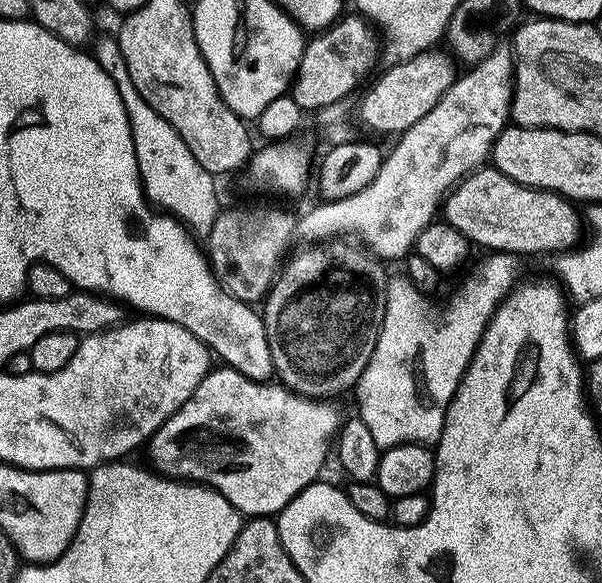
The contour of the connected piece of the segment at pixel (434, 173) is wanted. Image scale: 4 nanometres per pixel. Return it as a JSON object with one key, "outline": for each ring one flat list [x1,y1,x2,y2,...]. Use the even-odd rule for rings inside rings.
{"outline":[[504,45,497,46,496,50,488,59,471,68,466,74,469,75,461,74,459,78,457,78,454,86,446,93,446,97,442,97,442,101,438,101,438,105,434,105,434,109,430,109,430,113,426,113,426,117,422,117,422,121,418,121,418,125,414,125,409,131,405,131,403,135,399,136,397,143,400,144,393,149,392,155,390,151,390,154,385,158,384,164,382,165,382,173,378,173,378,177,374,177,374,185,362,189,362,193,358,193,354,197,343,199,337,203,321,202,319,204,321,207,314,208,305,219,301,218,299,220,299,238,301,240,303,238,308,239,307,241,331,241,337,237,355,237,367,250,371,251,372,254,381,261,400,258,403,260,405,256,415,248,418,237,422,235,425,229,432,223,437,222,438,216,442,211,442,206,448,196,451,195,469,175,472,175,475,171,481,170,481,168,491,160,492,150,498,141,498,137,510,126,512,117,512,92,516,86,516,64,514,62,513,48,511,46,504,47]]}

